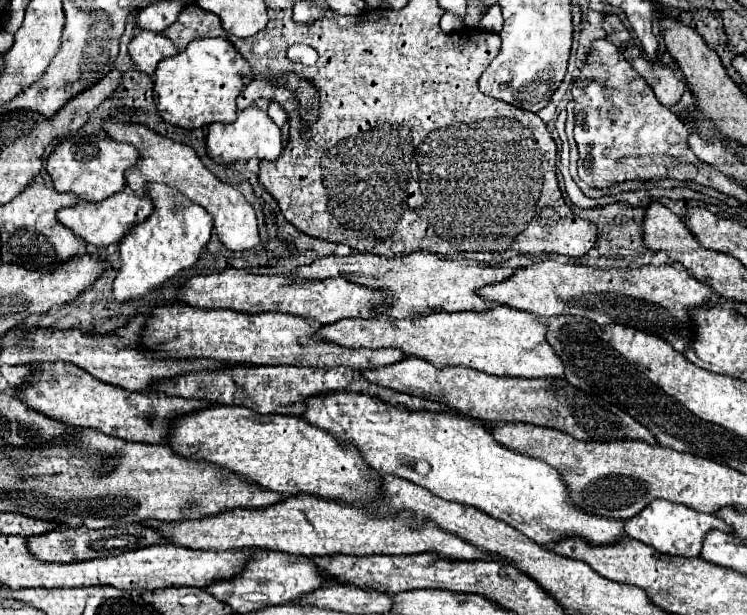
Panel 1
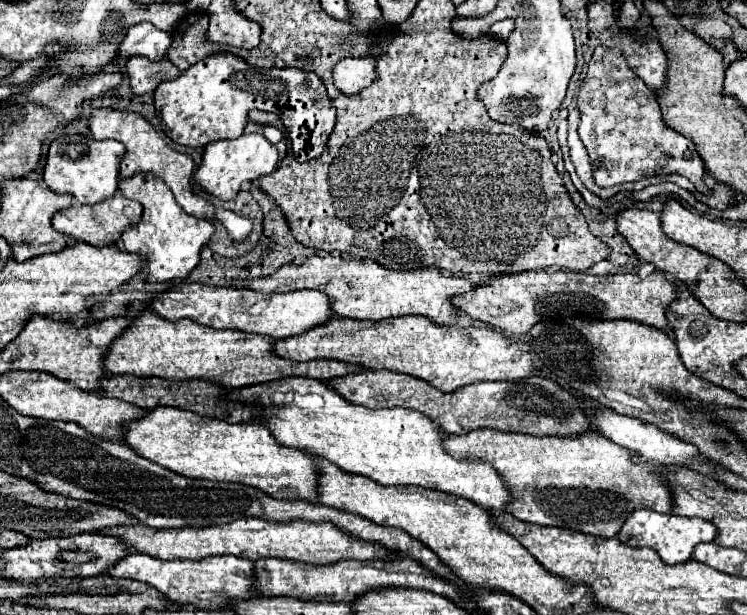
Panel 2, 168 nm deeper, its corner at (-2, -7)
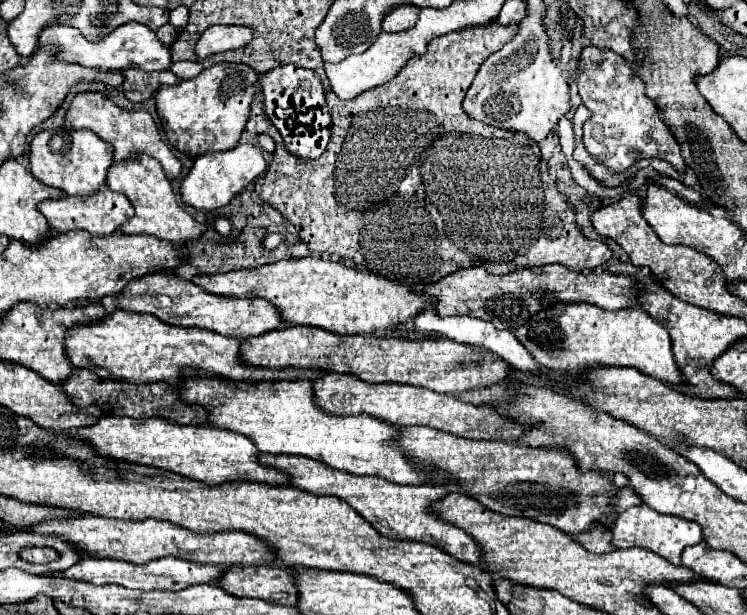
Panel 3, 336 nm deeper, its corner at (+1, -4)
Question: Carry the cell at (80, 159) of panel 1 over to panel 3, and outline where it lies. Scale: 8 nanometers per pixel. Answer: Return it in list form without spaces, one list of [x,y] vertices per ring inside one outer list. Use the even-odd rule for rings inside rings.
[[[46,129],[34,135],[30,143],[30,171],[44,185],[58,187],[68,195],[92,195],[106,185],[106,173],[112,165],[112,145],[92,131]]]

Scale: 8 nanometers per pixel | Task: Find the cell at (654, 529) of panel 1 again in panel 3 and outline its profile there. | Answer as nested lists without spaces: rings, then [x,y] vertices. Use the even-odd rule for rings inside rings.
[[[648,505],[626,509],[622,515],[618,515],[616,525],[612,529],[612,545],[616,549],[628,549],[628,547],[638,545],[638,547],[644,547],[644,549],[658,553],[660,557],[668,559],[672,565],[680,565],[680,555],[682,555],[684,547],[696,545],[700,541],[702,541],[700,525],[696,525],[694,521],[676,517],[676,515],[656,513]]]

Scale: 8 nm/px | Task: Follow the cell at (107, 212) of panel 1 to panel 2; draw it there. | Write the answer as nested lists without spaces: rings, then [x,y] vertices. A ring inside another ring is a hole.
[[[115,194],[113,198],[97,202],[93,206],[91,204],[75,204],[75,206],[69,206],[67,210],[55,212],[53,228],[65,236],[83,240],[91,246],[111,246],[121,238],[123,230],[127,230],[139,222],[141,214],[143,214],[143,208],[139,202],[131,202],[131,200],[123,198],[121,194]]]

